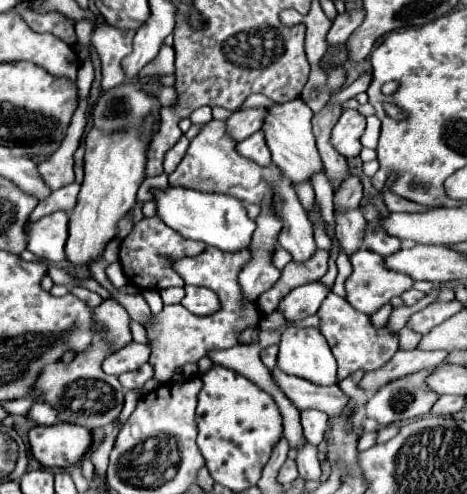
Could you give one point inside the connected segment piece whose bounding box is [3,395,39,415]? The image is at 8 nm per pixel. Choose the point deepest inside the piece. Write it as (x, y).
(20, 406)

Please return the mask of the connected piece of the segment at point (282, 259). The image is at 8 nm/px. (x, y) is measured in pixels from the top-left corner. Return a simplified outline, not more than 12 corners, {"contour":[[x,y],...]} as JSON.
{"contour":[[277,247],[271,261],[283,269],[293,257],[283,247]]}

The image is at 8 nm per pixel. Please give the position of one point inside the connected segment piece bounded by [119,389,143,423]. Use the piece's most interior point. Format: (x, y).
(132, 398)

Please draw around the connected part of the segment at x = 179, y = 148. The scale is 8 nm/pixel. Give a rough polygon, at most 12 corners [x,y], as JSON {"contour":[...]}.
{"contour":[[183,137],[177,141],[173,149],[165,155],[165,173],[171,171],[179,165],[183,159],[189,139]]}

